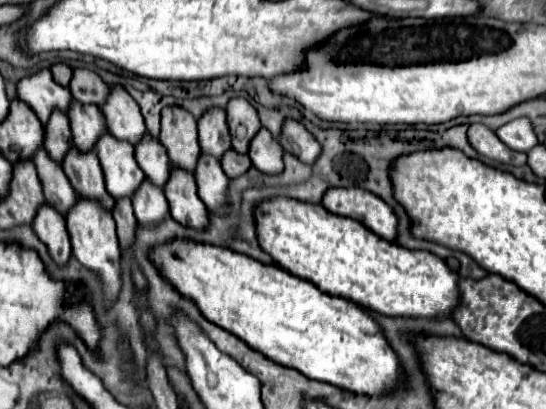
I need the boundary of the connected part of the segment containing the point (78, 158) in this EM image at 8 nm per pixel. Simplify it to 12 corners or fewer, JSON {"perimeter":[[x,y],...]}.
{"perimeter":[[70,149],[62,163],[78,197],[106,211],[116,201],[106,193],[94,151]]}

